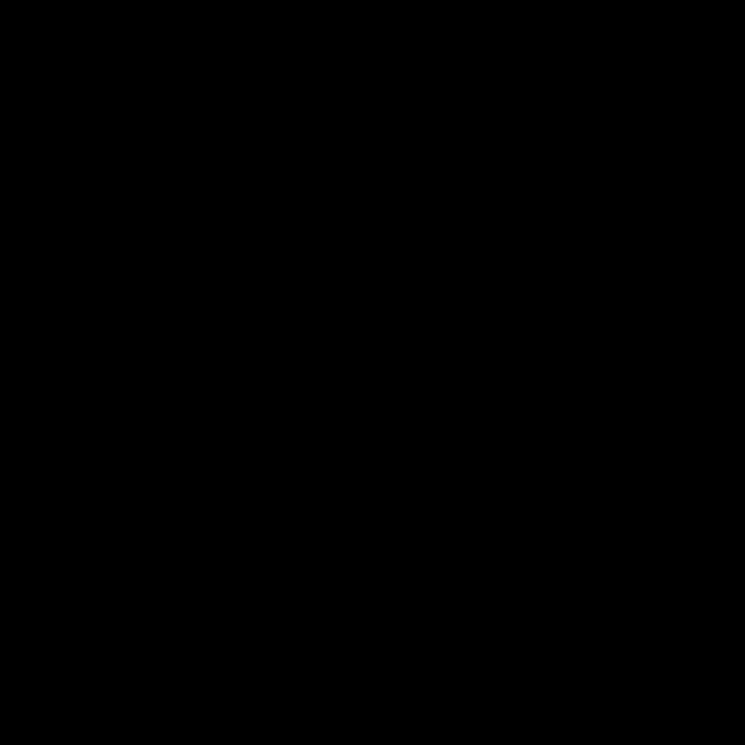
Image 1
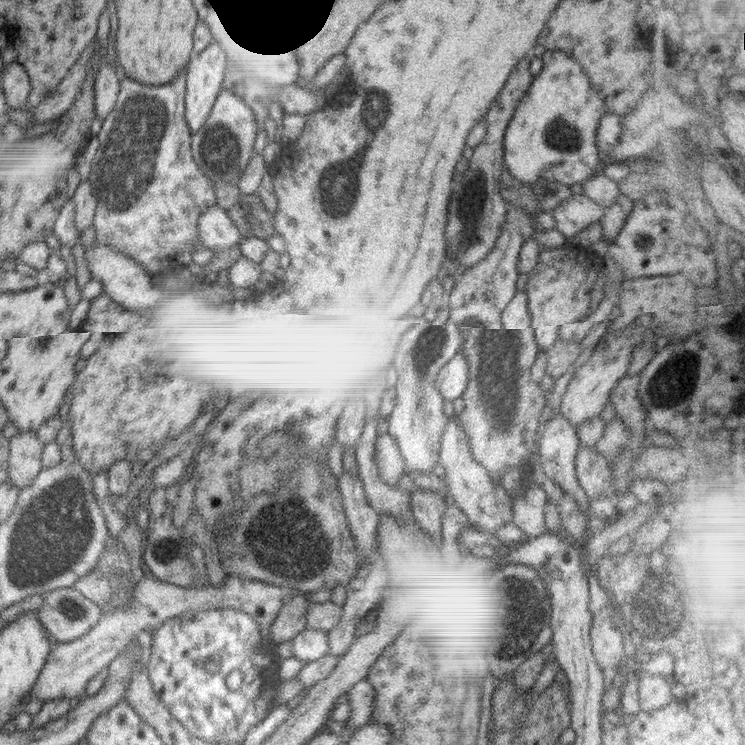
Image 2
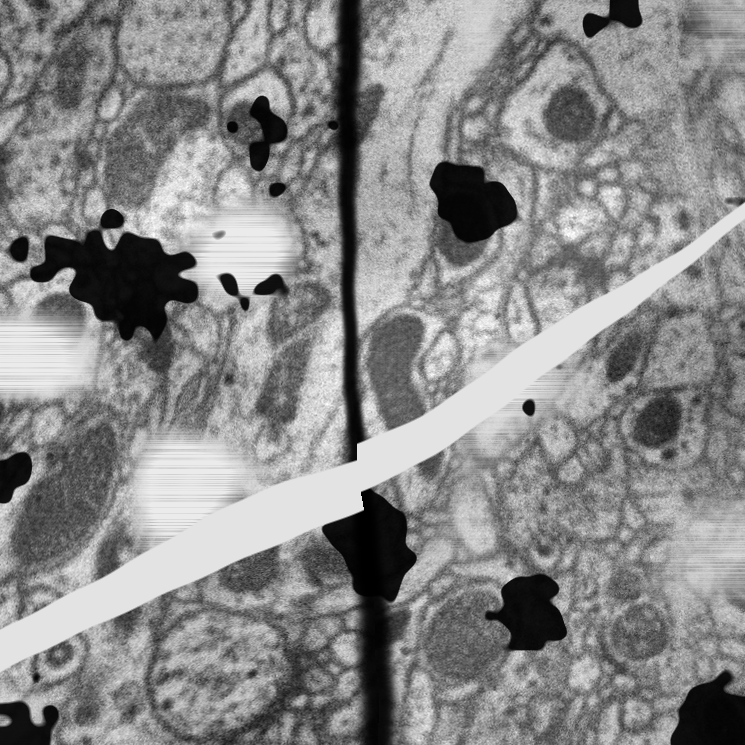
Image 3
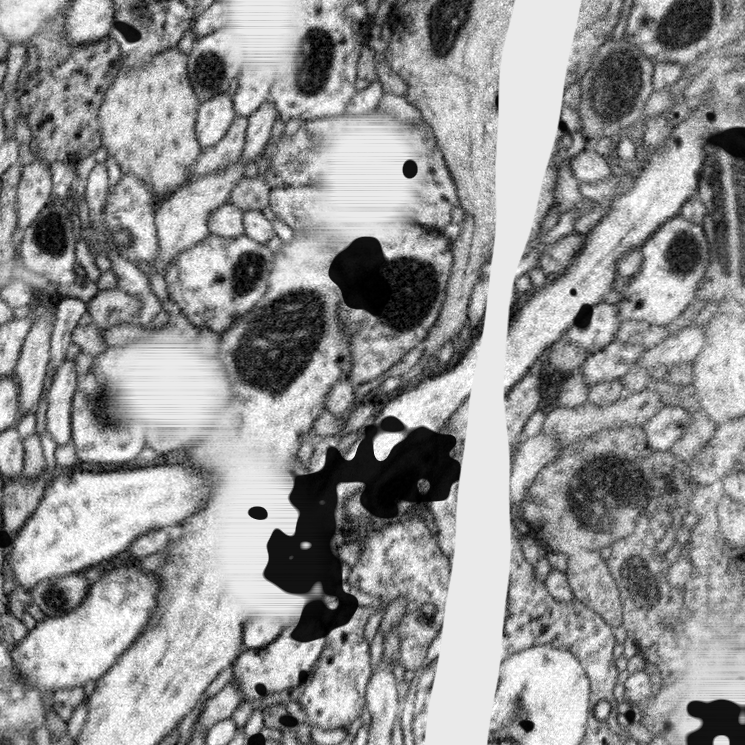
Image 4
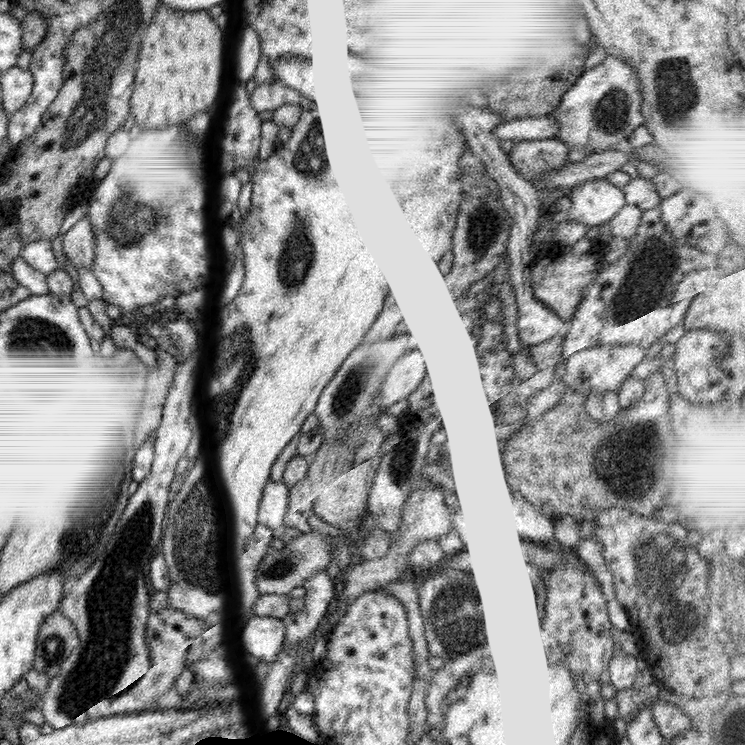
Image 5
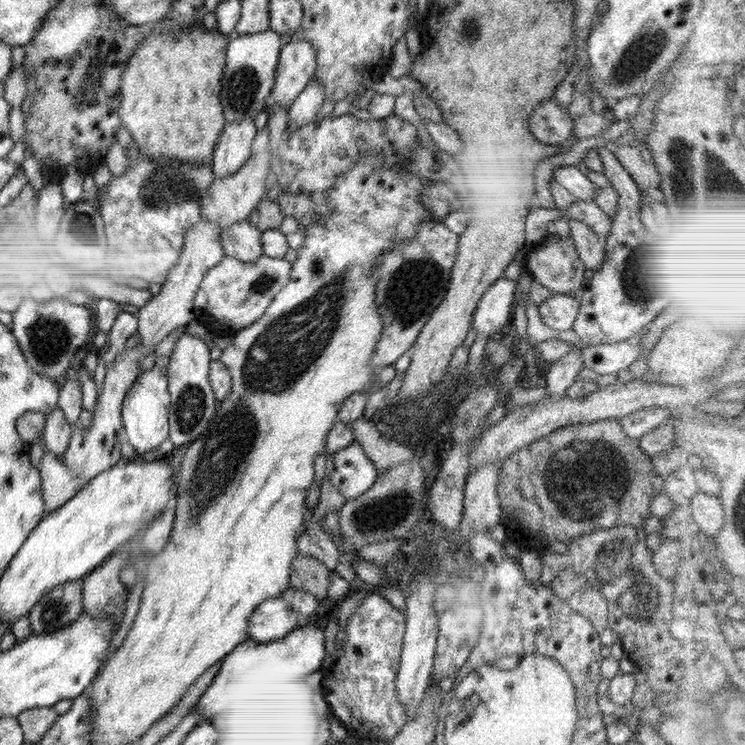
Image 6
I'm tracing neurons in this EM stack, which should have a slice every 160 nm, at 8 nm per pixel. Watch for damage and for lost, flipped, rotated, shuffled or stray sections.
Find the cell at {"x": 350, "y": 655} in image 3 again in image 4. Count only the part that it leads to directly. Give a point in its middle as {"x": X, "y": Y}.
{"x": 265, "y": 627}

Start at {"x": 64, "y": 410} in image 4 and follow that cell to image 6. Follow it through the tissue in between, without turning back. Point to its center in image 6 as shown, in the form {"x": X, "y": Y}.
{"x": 127, "y": 323}

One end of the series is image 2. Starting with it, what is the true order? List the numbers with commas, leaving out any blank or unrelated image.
2, 3, 5, 6, 4

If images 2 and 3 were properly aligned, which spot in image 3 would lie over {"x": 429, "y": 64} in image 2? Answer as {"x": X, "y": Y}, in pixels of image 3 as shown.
{"x": 415, "y": 57}

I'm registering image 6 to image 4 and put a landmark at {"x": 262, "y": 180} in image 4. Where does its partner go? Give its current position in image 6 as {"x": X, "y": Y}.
{"x": 287, "y": 193}

